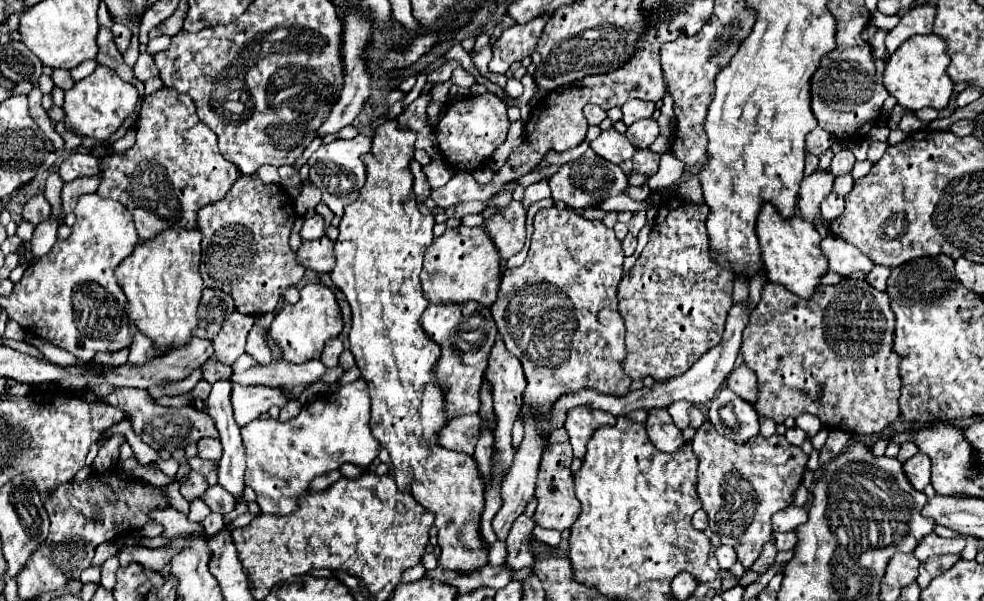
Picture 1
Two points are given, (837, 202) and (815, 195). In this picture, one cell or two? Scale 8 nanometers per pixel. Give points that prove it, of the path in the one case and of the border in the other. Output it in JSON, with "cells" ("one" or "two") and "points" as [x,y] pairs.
{"cells":"two","points":[[827,224],[827,222],[823,219],[823,216],[821,215],[820,206],[821,203],[823,203],[823,201],[825,201],[825,199],[832,192]]}

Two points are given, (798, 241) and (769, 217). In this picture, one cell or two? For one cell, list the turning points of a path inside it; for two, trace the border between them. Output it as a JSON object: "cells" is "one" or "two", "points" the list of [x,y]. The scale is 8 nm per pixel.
{"cells":"one","points":[[780,231]]}

